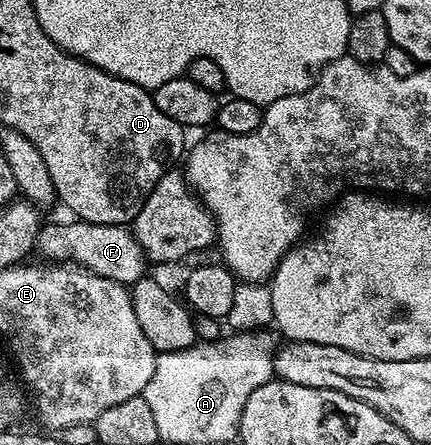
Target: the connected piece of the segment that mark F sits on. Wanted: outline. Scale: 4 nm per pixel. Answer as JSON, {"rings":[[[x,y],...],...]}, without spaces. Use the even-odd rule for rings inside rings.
{"rings":[[[69,221],[73,223],[49,223],[42,222],[41,229],[37,234],[36,254],[45,261],[56,261],[59,263],[76,263],[79,267],[87,267],[91,273],[99,277],[107,277],[116,283],[132,285],[140,279],[146,278],[147,260],[134,237],[132,230],[125,225],[95,225],[94,223],[82,223],[80,221]]]}

